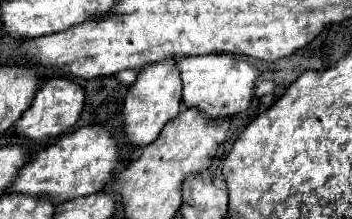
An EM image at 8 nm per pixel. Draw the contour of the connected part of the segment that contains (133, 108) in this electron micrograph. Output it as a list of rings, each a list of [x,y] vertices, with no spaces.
[[[178,56],[156,64],[148,64],[138,72],[138,80],[130,86],[124,98],[124,130],[132,144],[150,144],[158,138],[164,124],[180,110],[180,72],[176,70]]]

